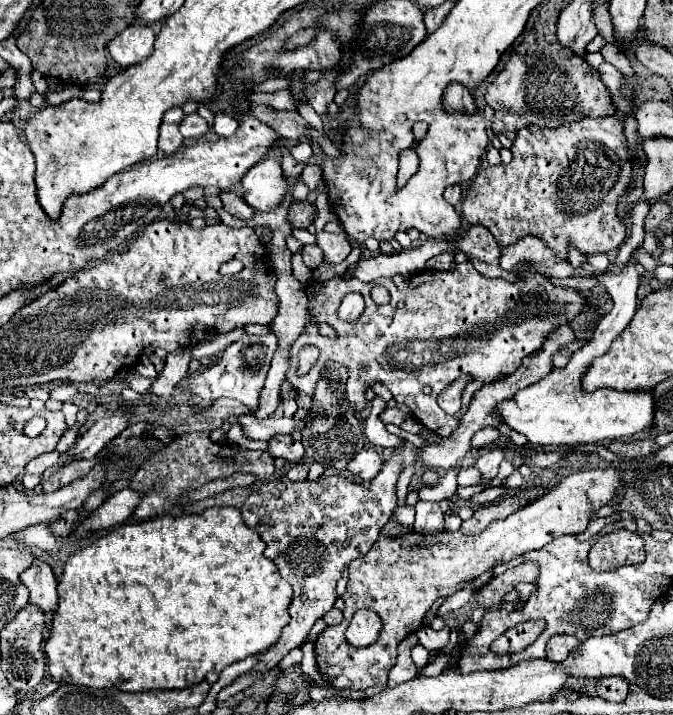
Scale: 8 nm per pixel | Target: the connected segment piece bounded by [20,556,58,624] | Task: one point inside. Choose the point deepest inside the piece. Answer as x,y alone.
39,578

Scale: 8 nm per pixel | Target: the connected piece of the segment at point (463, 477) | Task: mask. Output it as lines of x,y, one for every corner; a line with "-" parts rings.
470,468
470,470
462,470
460,474
458,474
458,484
460,486
472,486
472,484
480,484
480,472
476,472
474,468

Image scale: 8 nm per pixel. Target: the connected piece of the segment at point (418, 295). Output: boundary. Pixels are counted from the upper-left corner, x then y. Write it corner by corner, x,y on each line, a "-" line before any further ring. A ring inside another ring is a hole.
462,262
456,264
454,270
424,270
414,274
406,290
398,290
390,278
378,278
368,284
356,278
332,278
326,286
316,286
316,300
310,302
310,314
316,320
310,322
292,344
286,378
294,388
312,396
324,364
338,362
348,370
346,396
356,410
362,410
366,404
366,386
380,380
392,392
394,400
404,404
428,430
448,438
454,434
454,428
458,428
462,414
480,386
494,382
500,376
514,374
522,358
542,350
544,340
552,330
570,324
586,306
590,306
590,300
584,294
574,288
552,284
548,276
534,268
520,268
518,272
520,276
516,282
484,278
470,262
-
374,286
384,286
390,292
388,304
378,306
372,300
370,290
-
348,292
362,292
366,300
366,308
356,322
338,318
338,306
-
322,322
336,330
334,338
318,332
318,324
-
308,344
316,346
320,356
312,370
300,376
298,352
-
460,374
470,374
474,380
468,382
462,392
462,410
450,416
442,412
436,398
450,382
460,378
-
424,384
432,386
428,396
422,392

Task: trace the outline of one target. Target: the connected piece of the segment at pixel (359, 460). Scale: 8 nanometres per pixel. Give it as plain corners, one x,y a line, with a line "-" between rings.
374,448
362,450
348,462
348,472
352,476
360,476
364,482
372,480
380,472
380,468
382,468
382,458
378,452
374,452

